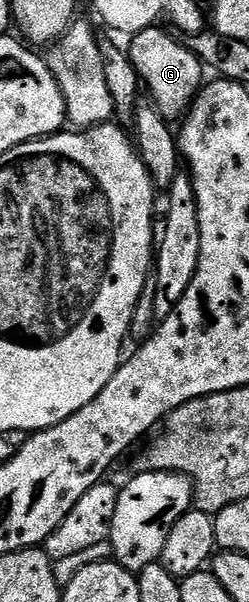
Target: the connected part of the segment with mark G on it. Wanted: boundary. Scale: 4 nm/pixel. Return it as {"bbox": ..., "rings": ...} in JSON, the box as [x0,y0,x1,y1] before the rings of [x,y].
{"bbox":[128,26,204,122],"rings":[[[162,26],[146,28],[142,32],[133,33],[134,40],[128,47],[128,55],[138,71],[138,78],[144,85],[145,91],[150,91],[153,103],[161,116],[174,122],[185,117],[190,111],[191,104],[198,97],[198,90],[204,83],[202,71],[204,65],[196,54],[189,51],[181,39],[169,36]]]}

